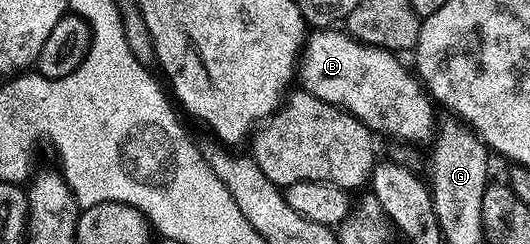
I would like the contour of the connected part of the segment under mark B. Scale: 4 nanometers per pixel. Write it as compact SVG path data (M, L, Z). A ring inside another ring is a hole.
M317 29L303 44L299 56L299 83L301 79L300 86L315 97L344 107L374 133L382 131L411 143L432 140L435 135L434 104L430 96L423 93L418 76L397 59L400 58L392 51L360 43L348 30Z

